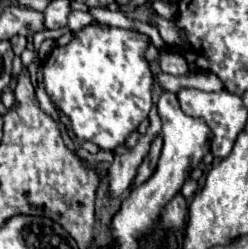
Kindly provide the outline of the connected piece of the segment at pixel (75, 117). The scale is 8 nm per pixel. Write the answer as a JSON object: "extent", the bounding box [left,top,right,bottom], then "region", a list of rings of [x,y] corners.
{"extent":[42,22,154,150],"region":[[[92,22],[76,32],[66,46],[56,46],[42,64],[44,90],[52,104],[68,116],[78,140],[112,150],[128,140],[152,108],[154,76],[144,58],[150,38],[138,30]]]}

